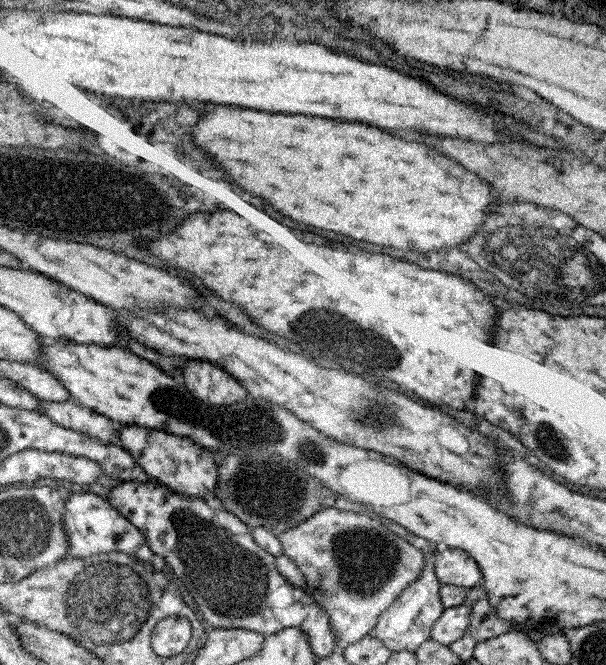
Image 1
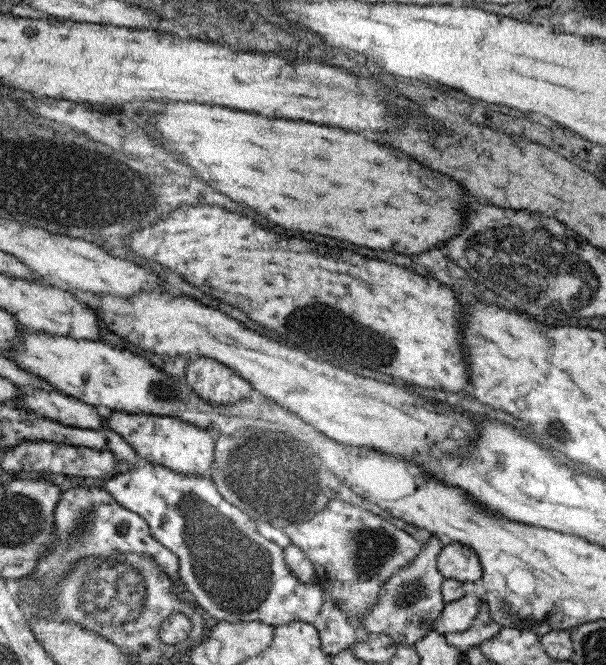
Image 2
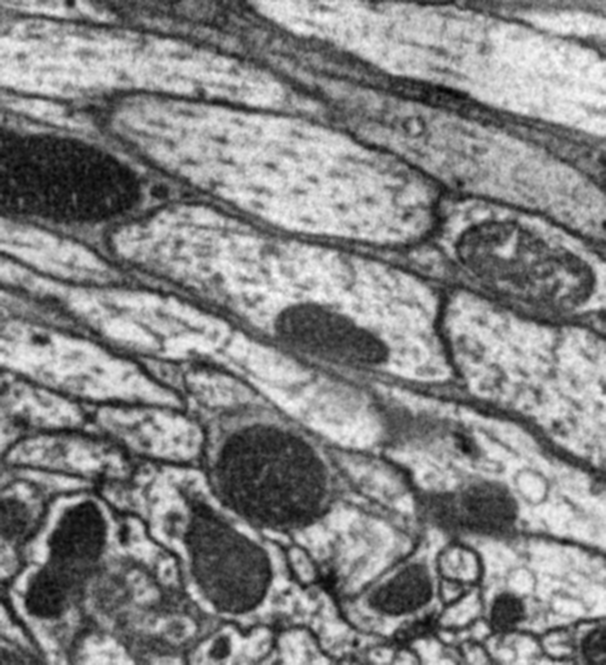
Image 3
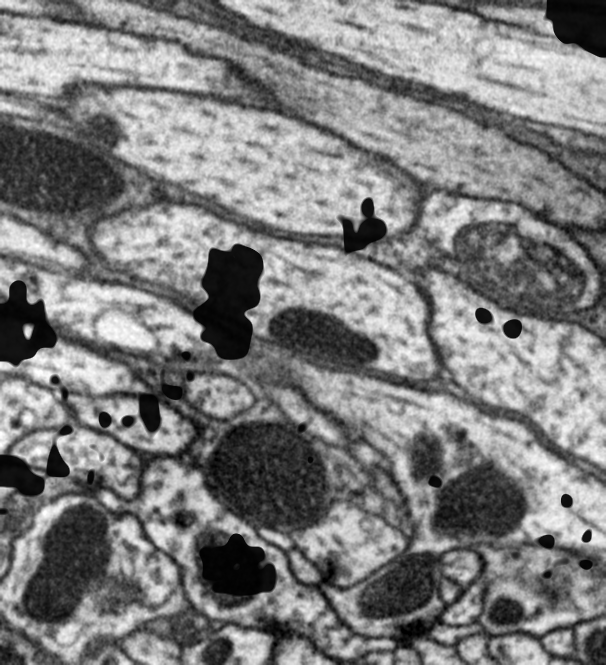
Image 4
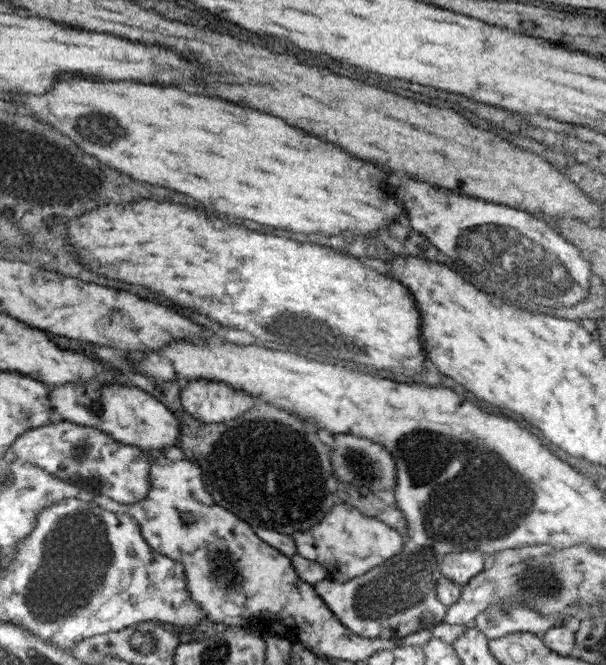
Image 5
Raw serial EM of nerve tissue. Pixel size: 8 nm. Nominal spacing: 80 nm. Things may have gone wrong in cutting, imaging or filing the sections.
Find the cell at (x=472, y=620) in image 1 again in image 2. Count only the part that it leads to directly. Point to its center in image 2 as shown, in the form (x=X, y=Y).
(x=483, y=628)

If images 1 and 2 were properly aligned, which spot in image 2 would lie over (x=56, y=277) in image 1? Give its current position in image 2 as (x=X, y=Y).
(x=57, y=275)

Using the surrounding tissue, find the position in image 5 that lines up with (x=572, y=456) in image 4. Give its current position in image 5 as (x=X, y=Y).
(x=572, y=456)

